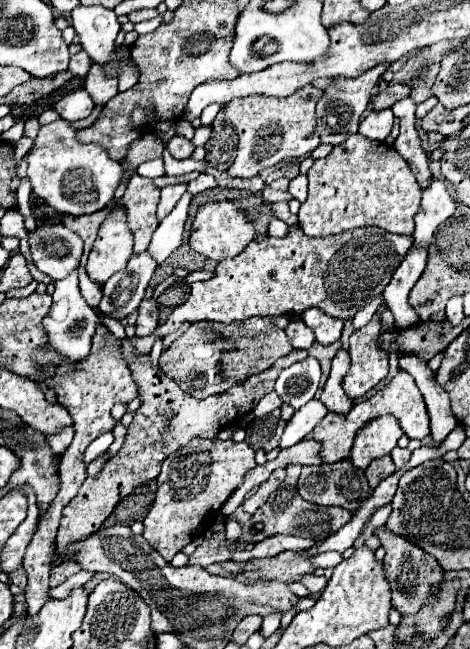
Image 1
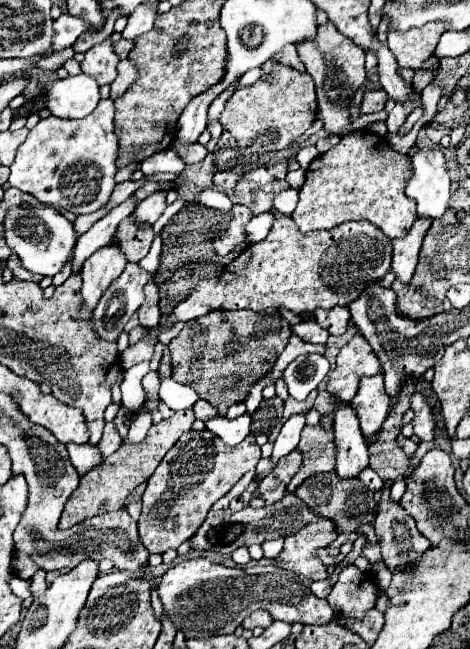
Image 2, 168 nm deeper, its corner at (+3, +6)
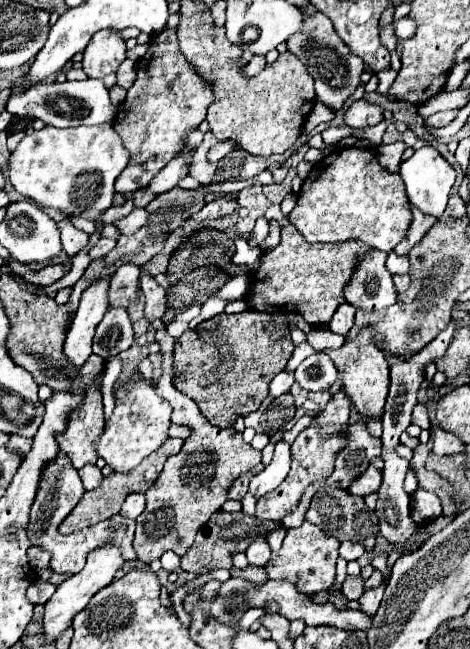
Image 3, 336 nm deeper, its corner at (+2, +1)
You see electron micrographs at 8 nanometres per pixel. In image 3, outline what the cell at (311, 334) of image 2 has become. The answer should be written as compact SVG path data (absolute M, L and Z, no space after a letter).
M314 327L308 335L306 335L308 343L316 349L316 351L324 351L324 349L338 349L344 345L344 339L342 335L336 335L332 333L330 329L326 327Z

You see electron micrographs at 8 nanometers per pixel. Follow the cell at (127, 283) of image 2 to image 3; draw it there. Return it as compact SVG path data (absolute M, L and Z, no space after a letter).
M110 307L104 315L104 319L96 327L96 335L92 341L92 351L100 355L102 359L108 359L110 355L116 355L124 349L128 349L134 341L132 321L128 315L128 309L122 307Z

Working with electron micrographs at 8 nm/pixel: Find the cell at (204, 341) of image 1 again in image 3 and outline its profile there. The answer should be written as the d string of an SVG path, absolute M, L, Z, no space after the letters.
M220 313L202 321L196 329L182 333L176 341L174 385L194 399L200 413L212 425L232 427L236 417L248 415L260 407L268 395L272 377L284 371L292 351L290 323L284 313Z

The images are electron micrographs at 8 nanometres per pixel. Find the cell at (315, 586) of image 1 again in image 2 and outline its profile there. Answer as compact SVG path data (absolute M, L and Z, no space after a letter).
M319 518L295 534L285 538L283 550L275 559L276 566L289 570L299 576L307 576L309 580L325 580L327 566L317 558L319 548L327 548L329 540L335 540L337 532L333 522L327 518Z

